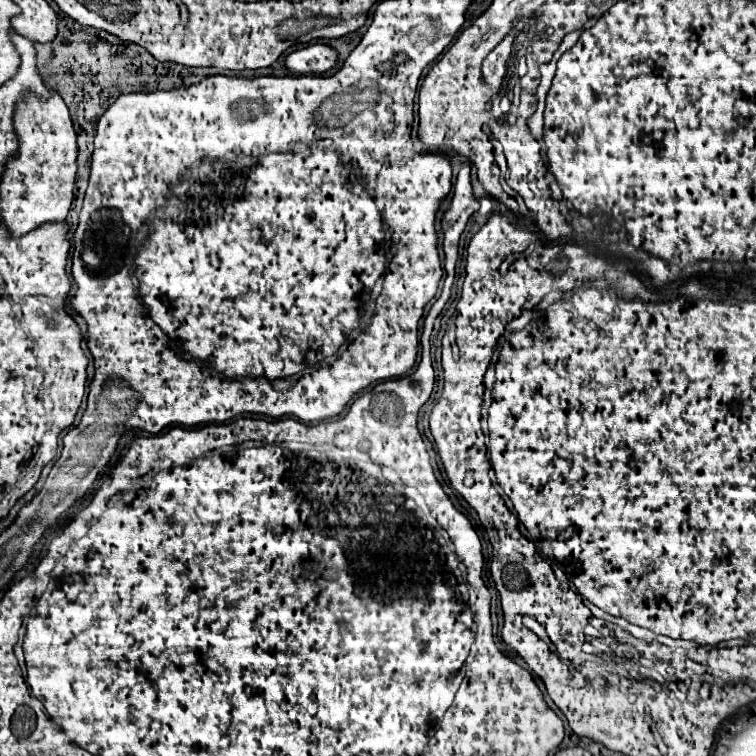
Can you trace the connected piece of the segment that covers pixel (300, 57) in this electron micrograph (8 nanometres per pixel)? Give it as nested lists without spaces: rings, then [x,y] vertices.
[[[311,44],[287,56],[285,66],[297,74],[325,74],[337,66],[339,54],[327,44]]]

